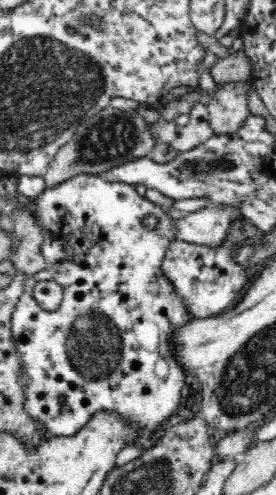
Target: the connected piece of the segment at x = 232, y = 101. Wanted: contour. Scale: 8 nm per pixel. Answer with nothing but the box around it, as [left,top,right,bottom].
[208,84,251,135]

